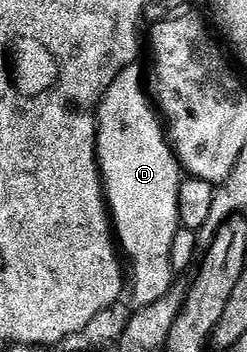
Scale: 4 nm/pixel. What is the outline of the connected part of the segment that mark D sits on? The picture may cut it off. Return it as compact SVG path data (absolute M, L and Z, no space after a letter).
M134 64L123 69L101 99L95 123L95 158L99 161L103 197L107 200L107 211L118 248L131 264L129 297L131 293L132 299L136 301L134 304L142 307L157 303L157 299L161 299L161 295L165 295L165 291L169 291L173 284L171 252L173 239L181 227L177 211L181 166L167 139L167 131L158 108L153 104L152 94L148 86L147 89L143 86L143 73L139 68L138 64Z

